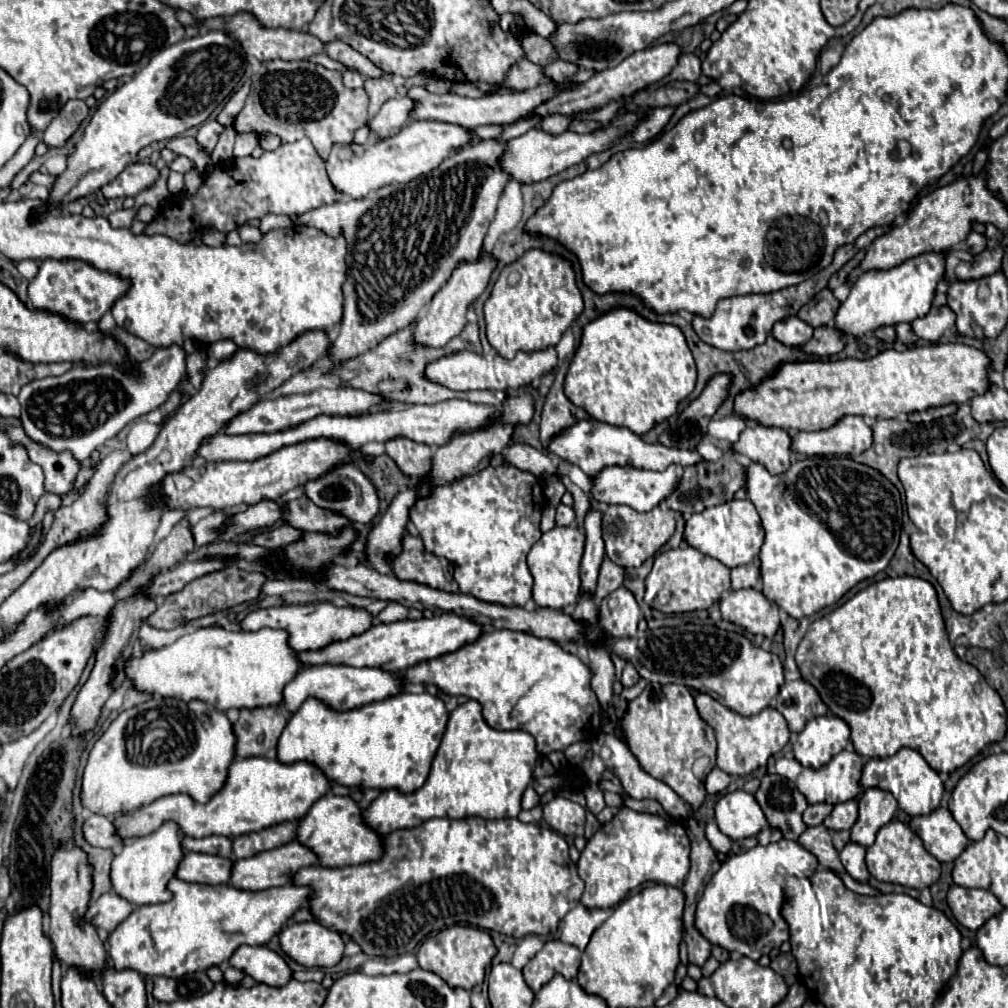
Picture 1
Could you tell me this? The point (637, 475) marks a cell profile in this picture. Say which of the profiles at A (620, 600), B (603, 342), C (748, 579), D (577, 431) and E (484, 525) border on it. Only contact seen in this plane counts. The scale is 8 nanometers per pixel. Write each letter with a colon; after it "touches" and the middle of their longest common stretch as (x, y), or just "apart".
A: apart
B: apart
C: apart
D: touches (636, 467)
E: apart

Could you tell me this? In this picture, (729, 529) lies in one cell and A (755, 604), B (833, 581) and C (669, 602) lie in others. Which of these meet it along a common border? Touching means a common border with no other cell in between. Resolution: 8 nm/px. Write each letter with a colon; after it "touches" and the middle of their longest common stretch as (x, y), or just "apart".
A: apart
B: touches (760, 525)
C: touches (707, 555)

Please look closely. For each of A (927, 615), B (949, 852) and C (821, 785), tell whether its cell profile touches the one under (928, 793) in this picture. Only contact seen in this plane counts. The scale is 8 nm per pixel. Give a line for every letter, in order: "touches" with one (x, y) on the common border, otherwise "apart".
A: touches (912, 749)
B: touches (926, 813)
C: touches (860, 776)

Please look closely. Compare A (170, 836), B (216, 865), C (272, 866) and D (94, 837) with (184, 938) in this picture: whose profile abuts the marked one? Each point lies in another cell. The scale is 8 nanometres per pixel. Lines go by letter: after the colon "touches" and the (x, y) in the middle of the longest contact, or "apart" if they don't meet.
A: touches (165, 901)
B: touches (200, 883)
C: touches (259, 889)
D: apart

